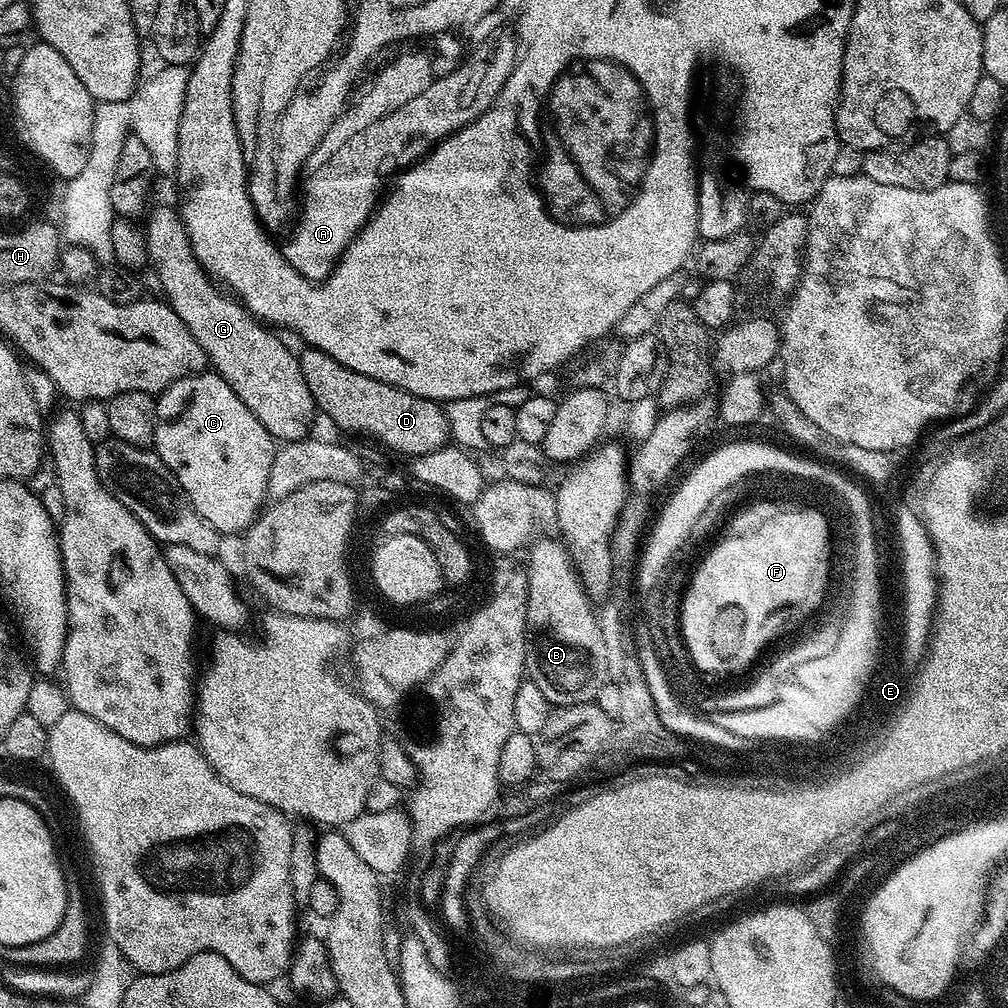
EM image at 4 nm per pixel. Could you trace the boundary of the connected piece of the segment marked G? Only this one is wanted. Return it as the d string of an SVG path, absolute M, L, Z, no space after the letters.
M156 208L147 213L148 224L144 228L144 237L148 243L148 262L151 271L156 271L156 280L160 283L163 299L186 322L186 330L194 334L198 346L202 346L204 359L210 365L211 371L220 376L242 398L242 406L266 426L266 430L277 442L289 440L302 440L309 435L312 423L318 417L318 409L314 398L310 394L310 386L306 386L306 378L302 378L302 366L299 355L291 352L273 331L269 325L259 321L235 295L229 294L207 270L198 262L198 258L192 253L190 236L186 234L184 217L179 211L172 208Z

